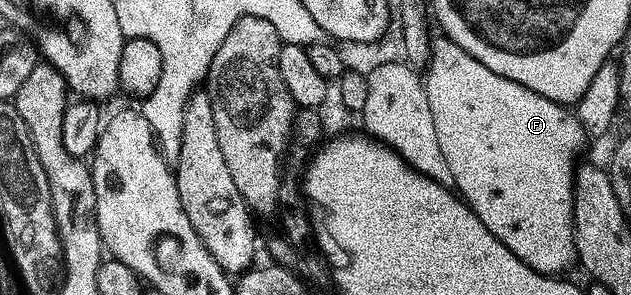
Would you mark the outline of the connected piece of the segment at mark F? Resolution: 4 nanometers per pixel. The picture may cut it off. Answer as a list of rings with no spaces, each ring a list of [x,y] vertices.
[[[446,37],[436,38],[432,42],[431,62],[425,71],[425,86],[429,97],[429,109],[433,109],[433,117],[437,125],[437,141],[441,141],[441,153],[445,153],[445,161],[449,161],[451,183],[463,202],[473,209],[473,213],[477,213],[477,217],[481,217],[485,229],[489,229],[489,233],[493,233],[493,237],[497,237],[497,241],[501,241],[501,245],[508,247],[521,262],[529,265],[529,269],[533,269],[537,273],[559,277],[567,273],[563,271],[569,270],[571,266],[574,268],[577,263],[575,252],[575,176],[577,174],[577,162],[575,163],[575,154],[582,149],[583,142],[588,142],[589,139],[587,132],[579,124],[578,118],[572,112],[570,115],[567,112],[570,110],[566,106],[549,101],[537,93],[533,93],[497,73],[493,73],[493,69],[485,69],[485,65],[481,65],[481,61],[469,57],[469,53],[465,53],[465,49],[461,49]]]

